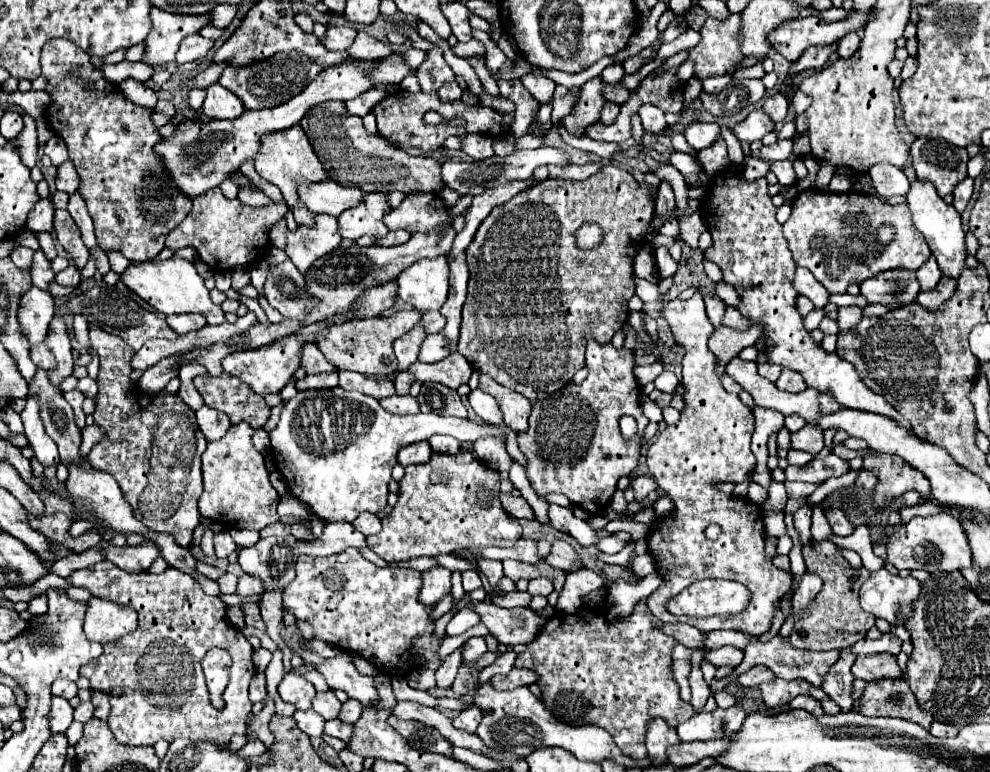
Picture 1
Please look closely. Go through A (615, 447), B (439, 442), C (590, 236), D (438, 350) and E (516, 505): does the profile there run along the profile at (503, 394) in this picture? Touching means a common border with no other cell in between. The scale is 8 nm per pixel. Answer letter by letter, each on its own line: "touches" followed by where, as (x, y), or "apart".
A: touches (528, 419)
B: apart
C: apart
D: apart
E: apart

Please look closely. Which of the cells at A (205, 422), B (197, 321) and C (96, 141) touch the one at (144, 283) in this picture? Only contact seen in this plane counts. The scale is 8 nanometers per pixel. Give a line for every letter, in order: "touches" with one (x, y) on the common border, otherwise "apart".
A: apart
B: touches (191, 313)
C: touches (141, 262)

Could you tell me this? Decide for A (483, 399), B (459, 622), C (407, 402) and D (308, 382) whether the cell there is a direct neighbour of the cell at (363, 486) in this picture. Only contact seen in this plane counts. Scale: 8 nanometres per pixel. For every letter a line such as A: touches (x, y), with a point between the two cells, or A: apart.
A: touches (490, 423)
B: apart
C: touches (395, 413)
D: touches (316, 388)

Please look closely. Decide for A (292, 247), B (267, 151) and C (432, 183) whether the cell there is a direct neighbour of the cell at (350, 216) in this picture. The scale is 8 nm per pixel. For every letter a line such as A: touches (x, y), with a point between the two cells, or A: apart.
A: touches (339, 231)
B: apart
C: touches (378, 191)

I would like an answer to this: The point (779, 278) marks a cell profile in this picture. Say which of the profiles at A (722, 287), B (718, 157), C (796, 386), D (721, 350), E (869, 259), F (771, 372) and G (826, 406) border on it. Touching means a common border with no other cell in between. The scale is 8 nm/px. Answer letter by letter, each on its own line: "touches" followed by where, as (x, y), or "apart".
A: touches (735, 290)
B: touches (719, 171)
C: touches (798, 373)
D: touches (758, 325)
E: touches (788, 246)
F: touches (776, 363)
G: touches (833, 396)

